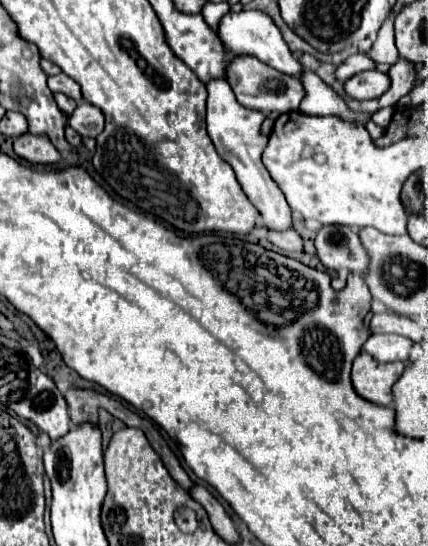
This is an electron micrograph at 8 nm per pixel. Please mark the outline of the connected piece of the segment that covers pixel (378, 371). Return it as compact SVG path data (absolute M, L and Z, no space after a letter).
M361 352L355 358L351 380L355 390L369 402L393 406L393 392L391 386L399 380L405 370L405 362L387 362L379 364L367 352Z

